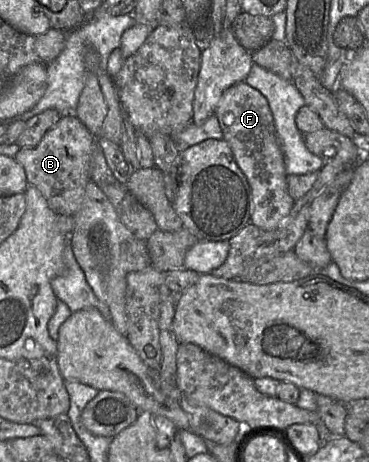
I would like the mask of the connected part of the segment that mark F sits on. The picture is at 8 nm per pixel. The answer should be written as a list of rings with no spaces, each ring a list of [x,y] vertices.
[[[242,81],[223,93],[215,114],[223,132],[223,139],[229,144],[251,189],[253,210],[250,224],[264,230],[277,228],[290,213],[295,200],[288,193],[284,157],[267,99]]]

